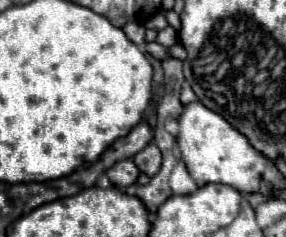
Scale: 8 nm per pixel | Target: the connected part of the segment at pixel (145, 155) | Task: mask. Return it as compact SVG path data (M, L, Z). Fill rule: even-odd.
M149 143L143 151L139 151L133 157L133 161L139 167L139 171L143 171L147 177L153 177L161 167L161 153L159 153L155 143Z

